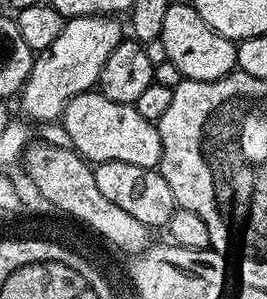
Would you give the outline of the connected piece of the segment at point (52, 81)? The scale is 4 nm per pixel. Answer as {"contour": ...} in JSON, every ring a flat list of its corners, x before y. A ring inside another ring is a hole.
{"contour":[[111,16,65,19,62,34,58,34,54,43,33,59,30,78,26,78,18,93,20,108,30,119,59,121,70,98,97,87,106,58,110,58,122,39,118,21,119,19]]}

